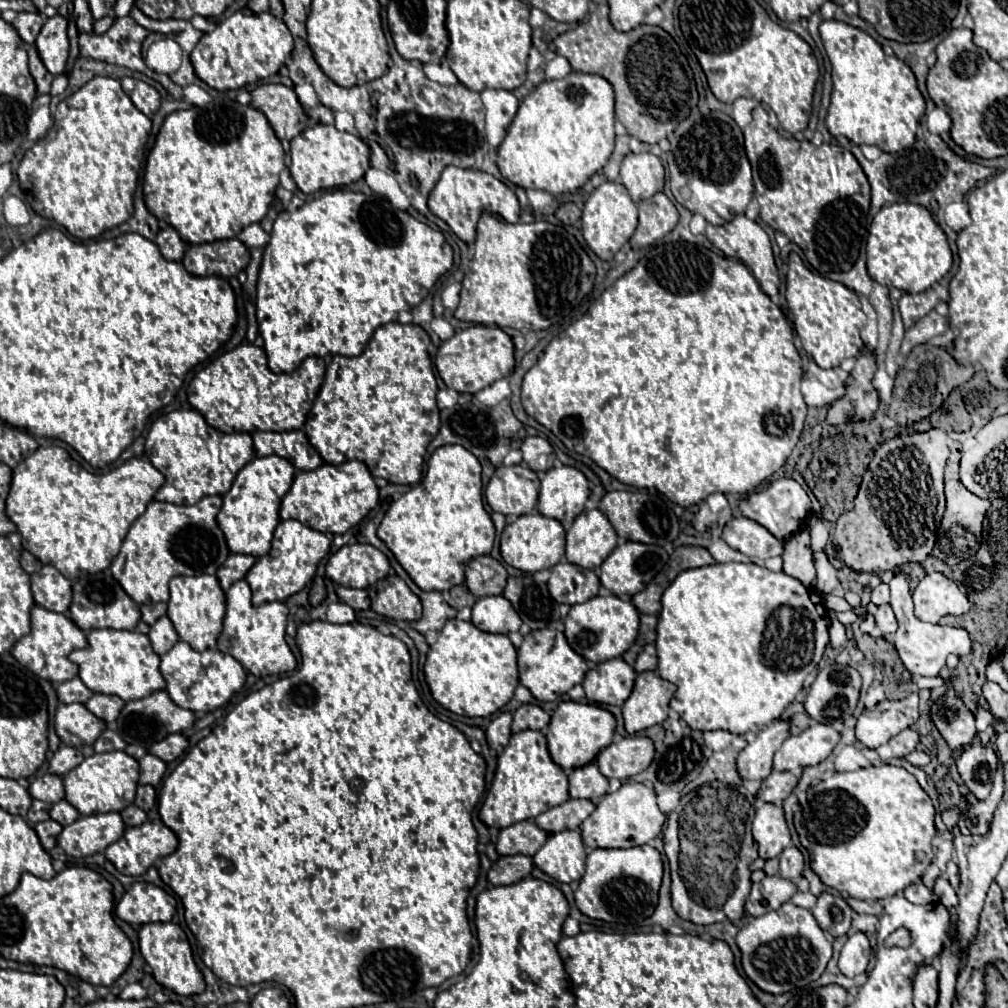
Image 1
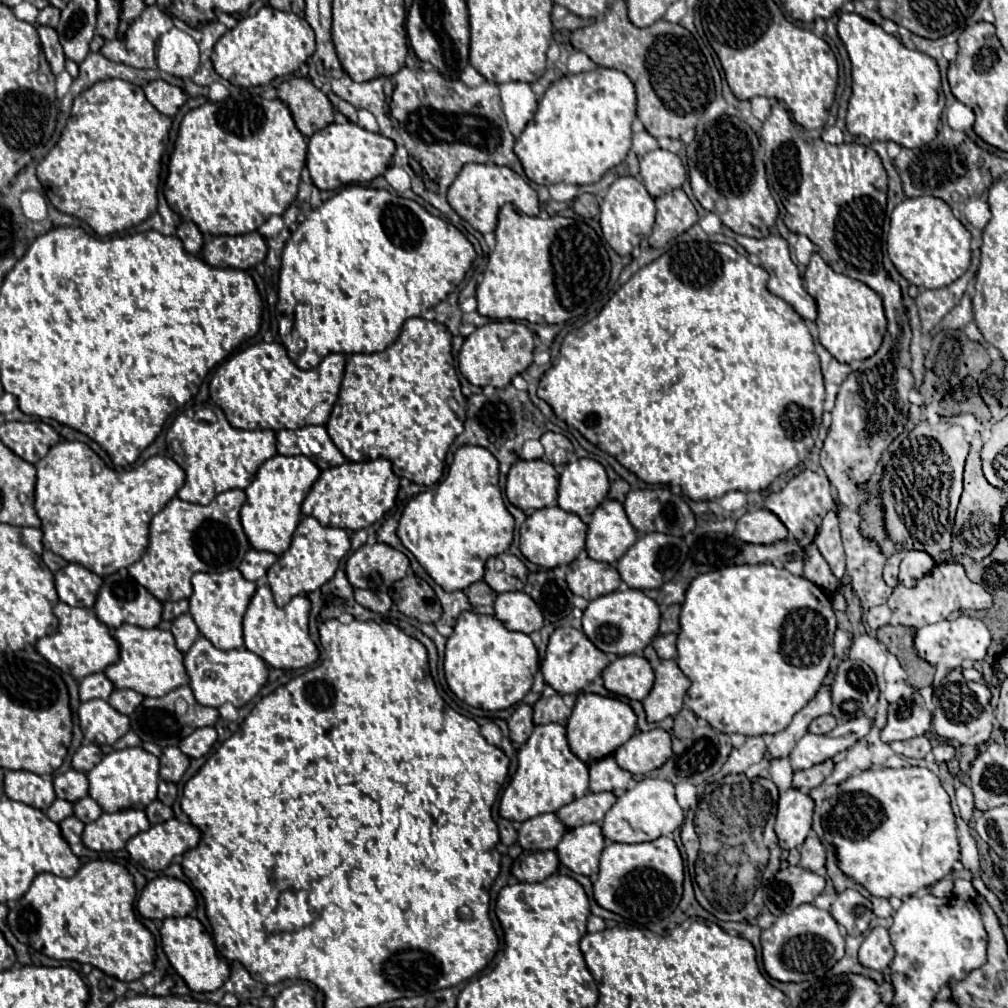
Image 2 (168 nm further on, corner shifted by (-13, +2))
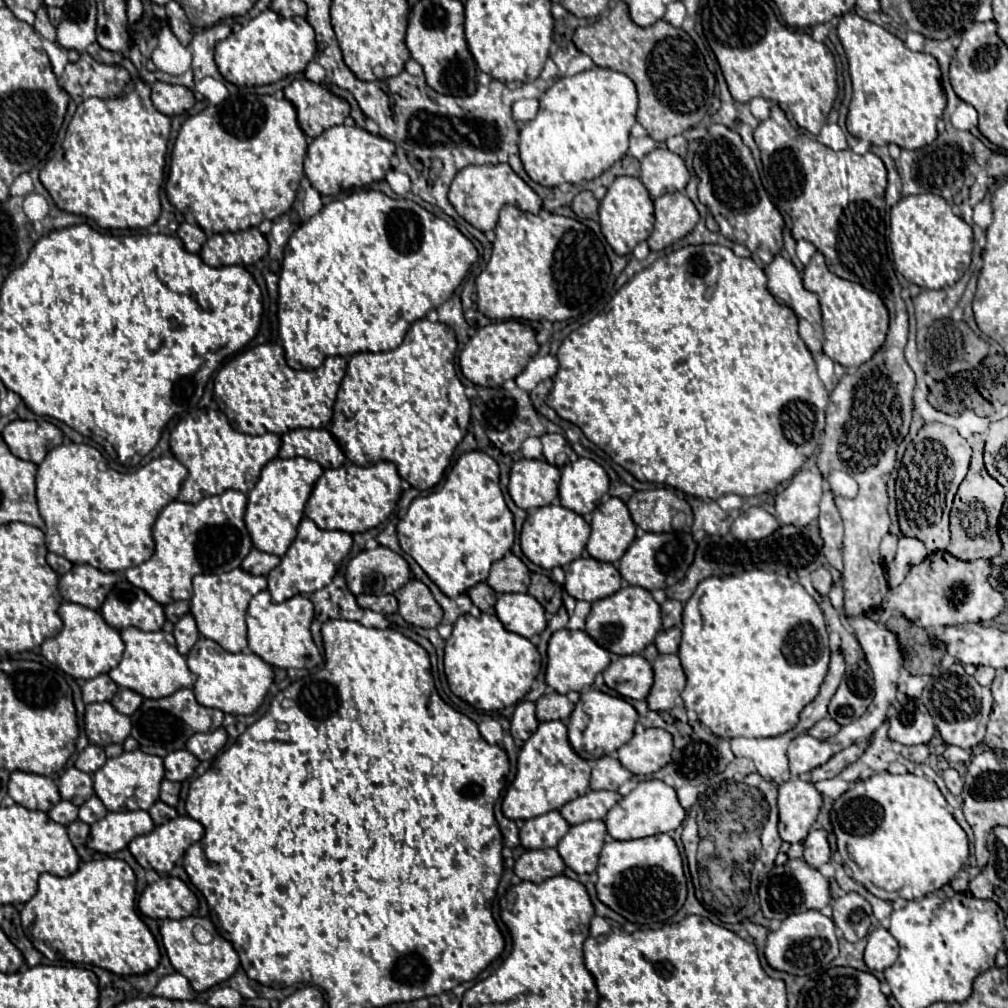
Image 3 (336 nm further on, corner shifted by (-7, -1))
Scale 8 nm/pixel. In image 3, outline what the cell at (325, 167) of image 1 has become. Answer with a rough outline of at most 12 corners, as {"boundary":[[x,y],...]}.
{"boundary":[[332,126],[308,146],[304,172],[328,196],[384,178],[394,144]]}

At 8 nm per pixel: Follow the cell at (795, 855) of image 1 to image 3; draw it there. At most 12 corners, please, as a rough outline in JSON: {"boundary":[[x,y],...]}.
{"boundary":[[812,828],[804,840],[804,862],[820,868],[830,860],[822,828]]}

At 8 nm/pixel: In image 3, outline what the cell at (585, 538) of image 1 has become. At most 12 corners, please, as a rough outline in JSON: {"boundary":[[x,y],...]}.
{"boundary":[[620,498],[592,512],[586,550],[618,562],[636,536]]}

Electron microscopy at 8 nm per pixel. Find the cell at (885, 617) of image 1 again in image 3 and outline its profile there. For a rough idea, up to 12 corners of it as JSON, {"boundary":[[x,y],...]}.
{"boundary":[[934,552],[882,606],[920,628],[992,620],[990,562]]}

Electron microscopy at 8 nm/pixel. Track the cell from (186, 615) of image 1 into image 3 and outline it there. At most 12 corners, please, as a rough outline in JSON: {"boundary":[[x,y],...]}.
{"boundary":[[198,574],[190,614],[228,652],[246,648],[244,614],[264,576]]}

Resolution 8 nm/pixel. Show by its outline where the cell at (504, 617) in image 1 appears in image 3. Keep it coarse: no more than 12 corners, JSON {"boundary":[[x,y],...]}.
{"boundary":[[500,594],[494,608],[508,632],[530,638],[546,628],[530,594]]}

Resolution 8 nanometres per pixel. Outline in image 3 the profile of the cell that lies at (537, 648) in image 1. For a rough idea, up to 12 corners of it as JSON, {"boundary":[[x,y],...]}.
{"boundary":[[584,630],[548,642],[546,684],[582,692],[610,664]]}

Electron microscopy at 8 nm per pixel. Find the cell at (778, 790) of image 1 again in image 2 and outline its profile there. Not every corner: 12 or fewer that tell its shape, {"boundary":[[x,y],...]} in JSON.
{"boundary":[[828,759],[816,767],[796,771],[794,787],[810,791],[834,771]]}

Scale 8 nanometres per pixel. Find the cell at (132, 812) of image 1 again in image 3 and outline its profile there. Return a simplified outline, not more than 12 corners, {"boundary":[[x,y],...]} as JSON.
{"boundary":[[160,802],[148,810],[156,826],[176,818],[172,806]]}

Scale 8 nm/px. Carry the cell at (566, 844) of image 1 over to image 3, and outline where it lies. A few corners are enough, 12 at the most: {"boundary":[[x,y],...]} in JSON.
{"boundary":[[602,820],[570,826],[556,850],[576,874],[592,874],[606,840]]}

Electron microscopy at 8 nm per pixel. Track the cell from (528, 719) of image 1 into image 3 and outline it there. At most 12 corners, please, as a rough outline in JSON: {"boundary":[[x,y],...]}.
{"boundary":[[558,692],[536,700],[538,722],[566,722],[574,704]]}

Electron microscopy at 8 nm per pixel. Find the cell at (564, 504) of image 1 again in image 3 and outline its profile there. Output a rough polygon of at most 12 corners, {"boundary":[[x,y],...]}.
{"boundary":[[590,458],[562,468],[560,504],[580,516],[608,492],[608,476]]}

